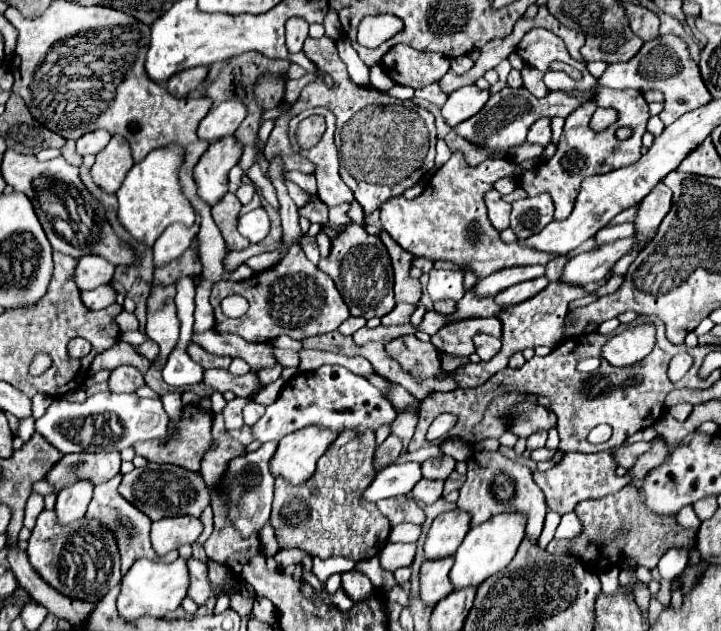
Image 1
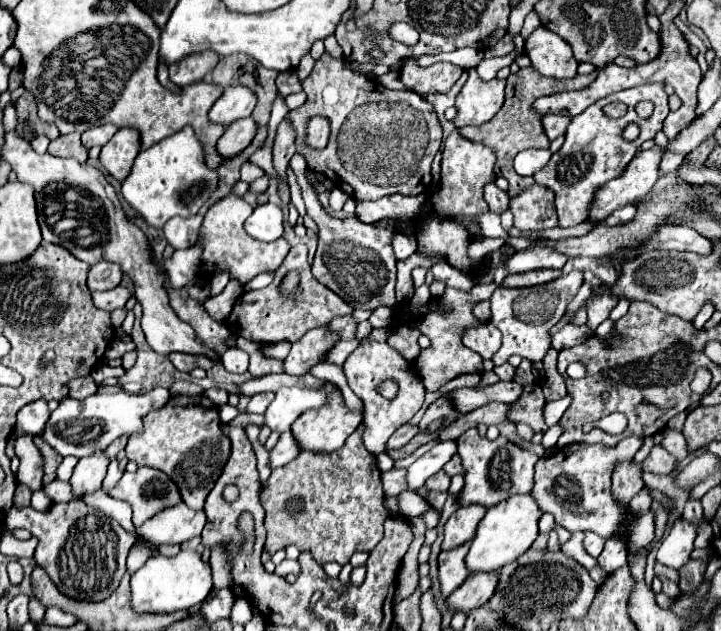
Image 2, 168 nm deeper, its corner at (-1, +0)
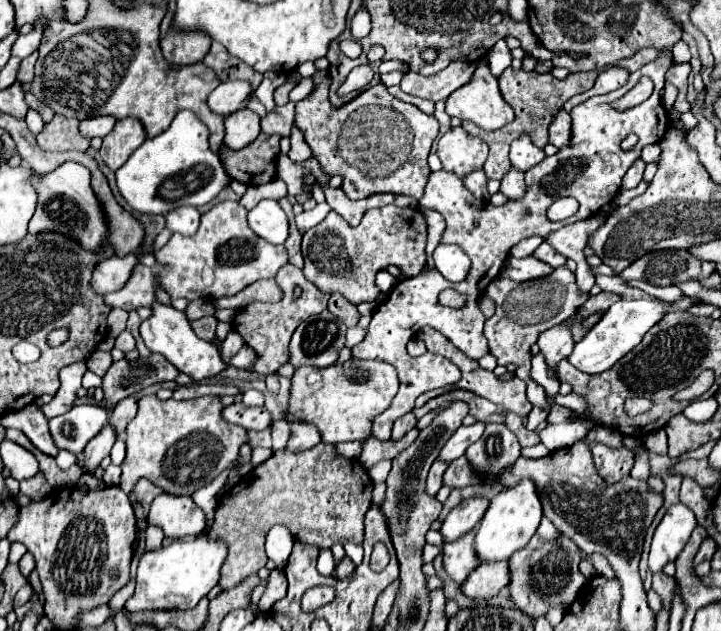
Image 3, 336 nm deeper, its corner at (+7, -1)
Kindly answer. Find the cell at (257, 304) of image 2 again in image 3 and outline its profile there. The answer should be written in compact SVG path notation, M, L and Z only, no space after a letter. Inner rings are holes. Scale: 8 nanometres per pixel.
M287 263L287 267L283 267L283 269L279 269L279 275L275 277L275 281L285 291L285 297L279 303L251 303L239 311L239 315L235 317L235 323L233 323L233 327L243 335L245 343L257 353L257 361L253 363L251 371L255 371L259 375L275 373L281 365L287 363L289 341L291 341L291 335L297 329L297 325L311 315L319 315L323 309L327 309L327 301L329 301L329 295L319 291L313 283L309 283L303 277L301 269L297 269L291 263ZM295 287L301 287L299 299L293 297Z

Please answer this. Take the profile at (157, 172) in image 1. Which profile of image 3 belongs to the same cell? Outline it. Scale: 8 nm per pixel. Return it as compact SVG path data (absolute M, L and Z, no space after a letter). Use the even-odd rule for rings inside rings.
M179 111L169 129L145 139L123 167L117 169L117 187L125 201L139 213L169 213L181 205L201 207L209 203L231 179L225 175L219 157L209 147L209 129L193 111Z

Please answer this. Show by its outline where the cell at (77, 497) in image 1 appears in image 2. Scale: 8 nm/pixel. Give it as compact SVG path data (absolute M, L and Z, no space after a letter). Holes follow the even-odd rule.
M103 452L81 458L73 470L71 480L69 480L73 498L83 500L87 494L93 494L95 490L99 490L103 478L105 478L107 466L109 466L109 460L103 458Z

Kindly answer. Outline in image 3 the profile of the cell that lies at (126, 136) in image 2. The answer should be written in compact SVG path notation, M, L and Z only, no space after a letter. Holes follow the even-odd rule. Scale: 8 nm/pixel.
M135 117L119 119L113 131L103 139L101 157L111 171L117 171L145 139L147 133L139 119Z

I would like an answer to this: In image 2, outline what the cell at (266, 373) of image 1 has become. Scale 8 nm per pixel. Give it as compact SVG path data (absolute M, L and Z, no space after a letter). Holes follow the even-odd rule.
M327 326L309 330L301 340L297 340L291 346L289 356L283 360L283 370L287 374L295 374L301 376L305 372L309 372L309 368L317 362L321 362L321 358L339 342L339 338L335 338L335 334L327 334Z

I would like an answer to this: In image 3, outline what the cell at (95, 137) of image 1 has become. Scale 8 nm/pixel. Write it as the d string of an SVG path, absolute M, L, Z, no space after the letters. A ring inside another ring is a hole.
M103 115L103 117L93 117L93 119L85 119L79 129L81 129L81 135L87 135L87 137L105 137L113 125L115 125L117 119L109 117L109 115Z

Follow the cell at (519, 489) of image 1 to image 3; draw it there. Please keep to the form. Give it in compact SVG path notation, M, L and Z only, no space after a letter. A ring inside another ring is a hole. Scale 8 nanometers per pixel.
M487 423L481 439L473 443L465 455L479 473L493 477L515 463L521 455L521 447L517 437L505 425Z

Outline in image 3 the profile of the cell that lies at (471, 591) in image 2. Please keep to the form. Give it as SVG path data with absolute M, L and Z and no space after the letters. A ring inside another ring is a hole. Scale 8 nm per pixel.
M483 561L461 587L469 599L487 599L503 591L509 581L507 561Z

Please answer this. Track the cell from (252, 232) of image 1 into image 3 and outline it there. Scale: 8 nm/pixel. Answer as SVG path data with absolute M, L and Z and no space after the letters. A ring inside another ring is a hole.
M263 199L247 215L249 227L273 245L281 245L289 237L289 219L275 199Z

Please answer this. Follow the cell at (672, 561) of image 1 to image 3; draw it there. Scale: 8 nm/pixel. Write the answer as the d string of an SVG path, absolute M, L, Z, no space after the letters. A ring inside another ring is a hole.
M683 503L669 507L653 535L649 569L653 573L659 573L669 561L675 561L695 527L697 527L695 513L689 507L685 507Z

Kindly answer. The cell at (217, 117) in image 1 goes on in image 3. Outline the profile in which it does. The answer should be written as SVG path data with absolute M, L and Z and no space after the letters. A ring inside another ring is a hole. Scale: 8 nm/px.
M225 81L209 95L207 103L209 103L211 111L227 117L237 109L247 107L251 93L253 93L253 89L247 81Z

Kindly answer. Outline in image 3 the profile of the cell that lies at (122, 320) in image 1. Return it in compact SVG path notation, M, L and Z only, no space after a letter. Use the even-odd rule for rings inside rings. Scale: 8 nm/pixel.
M113 309L111 315L107 317L109 337L115 339L115 337L125 329L125 323L127 323L127 311L123 311L123 309Z

